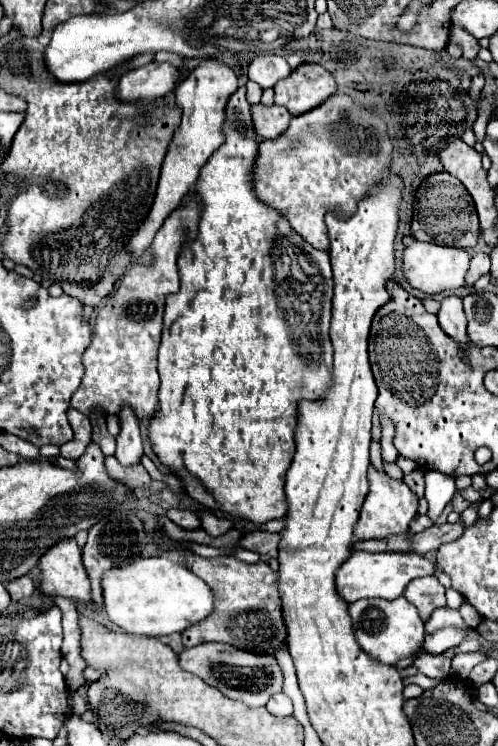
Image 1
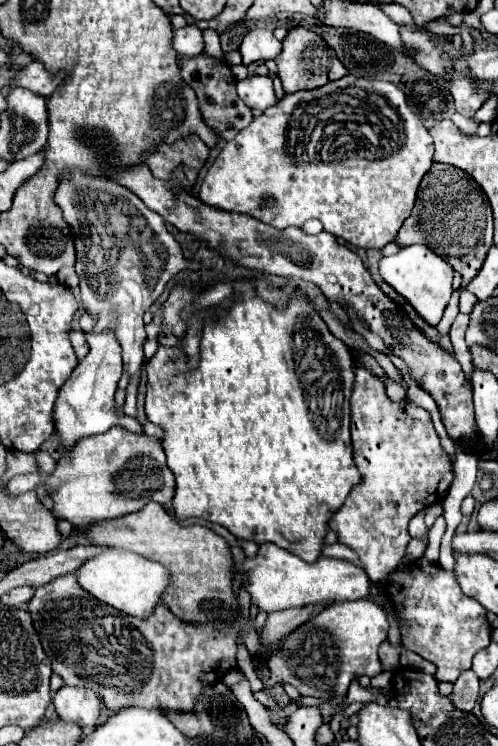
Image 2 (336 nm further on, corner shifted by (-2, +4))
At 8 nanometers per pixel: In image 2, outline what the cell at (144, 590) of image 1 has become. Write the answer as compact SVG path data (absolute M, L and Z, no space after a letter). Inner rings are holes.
M112 549L84 563L84 567L78 571L78 583L102 603L112 605L114 609L130 617L148 619L154 607L162 601L162 595L172 585L172 579L170 579L170 571L162 563L144 559L142 555L136 555L130 551Z

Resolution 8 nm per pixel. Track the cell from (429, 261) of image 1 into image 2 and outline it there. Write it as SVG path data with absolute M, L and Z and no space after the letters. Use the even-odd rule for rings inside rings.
M426 245L402 247L396 255L384 257L380 261L380 275L412 303L418 315L422 315L430 325L438 325L438 321L442 319L444 307L450 301L452 277L454 277L454 269L448 267L448 263L442 257L438 257Z

